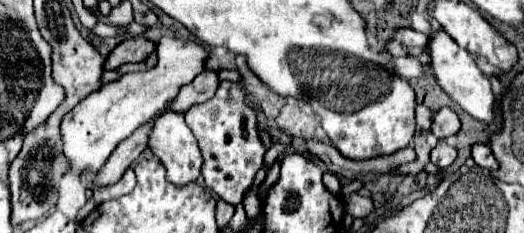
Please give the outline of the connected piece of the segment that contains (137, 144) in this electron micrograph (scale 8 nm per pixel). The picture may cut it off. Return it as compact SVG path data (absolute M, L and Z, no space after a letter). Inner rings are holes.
M150 119L150 123L144 123L142 127L138 127L138 131L134 131L134 135L130 135L130 139L124 139L114 149L114 155L110 155L110 159L106 161L102 171L98 171L98 175L94 179L96 185L112 185L124 175L124 171L132 165L132 161L136 161L142 155L142 151L146 149L152 125L154 125L154 119Z

